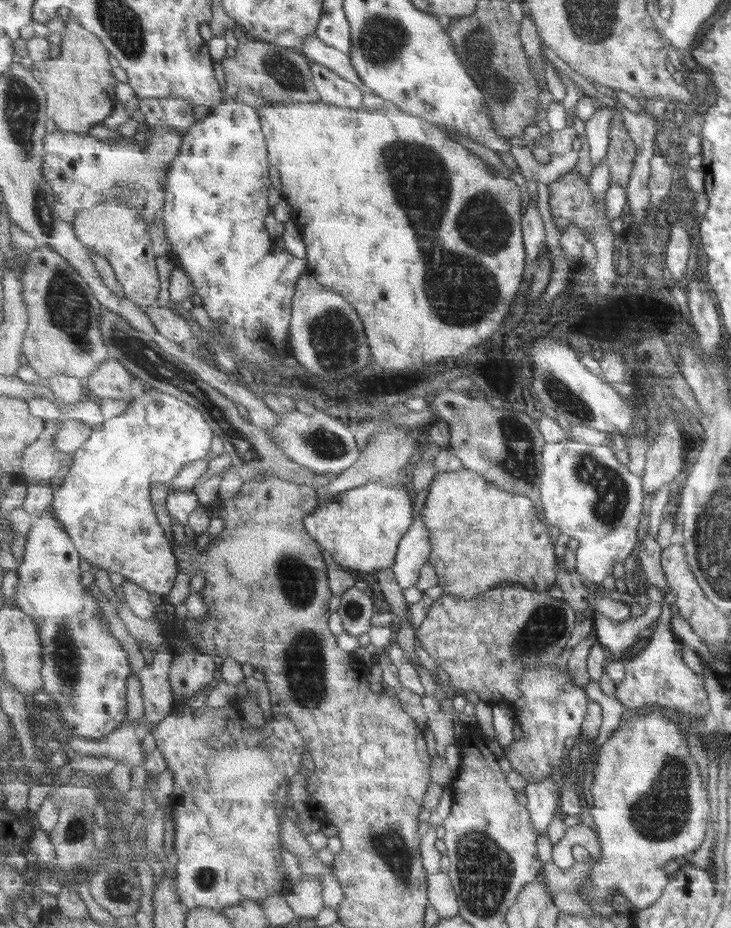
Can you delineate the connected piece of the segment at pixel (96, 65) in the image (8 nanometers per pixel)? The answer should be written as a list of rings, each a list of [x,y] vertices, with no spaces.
[[[68,20],[62,35],[61,54],[56,59],[34,61],[32,73],[46,90],[48,119],[52,119],[58,129],[86,134],[110,118],[116,110],[118,78],[110,62],[110,50],[96,34],[92,34],[80,22]]]

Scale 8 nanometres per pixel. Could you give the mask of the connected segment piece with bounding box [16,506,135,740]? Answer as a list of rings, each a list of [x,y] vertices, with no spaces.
[[[54,506],[38,514],[33,526],[34,529],[28,536],[25,562],[18,571],[16,597],[19,602],[17,606],[27,612],[42,631],[44,690],[51,694],[53,705],[57,707],[61,718],[76,737],[104,740],[109,734],[122,728],[128,718],[128,678],[135,674],[130,654],[124,650],[122,642],[112,634],[112,625],[96,602],[96,597],[89,591],[86,575],[80,566],[80,551],[70,533],[66,531],[64,523],[54,513]]]

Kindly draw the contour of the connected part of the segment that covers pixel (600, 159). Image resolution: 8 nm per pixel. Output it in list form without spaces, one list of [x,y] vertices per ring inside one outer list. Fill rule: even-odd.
[[[604,107],[596,112],[586,122],[587,138],[592,150],[592,162],[598,167],[604,164],[611,148],[611,126],[613,123],[613,110]]]

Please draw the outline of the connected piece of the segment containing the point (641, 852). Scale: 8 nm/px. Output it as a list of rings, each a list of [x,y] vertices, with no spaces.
[[[664,711],[636,715],[628,723],[619,725],[600,749],[592,784],[592,815],[598,828],[602,860],[599,863],[590,860],[593,864],[591,882],[583,882],[579,888],[585,888],[592,898],[590,906],[598,900],[610,900],[618,889],[638,910],[650,908],[670,884],[671,874],[664,870],[664,866],[672,860],[687,862],[706,838],[710,816],[708,794],[682,727],[672,722]]]

